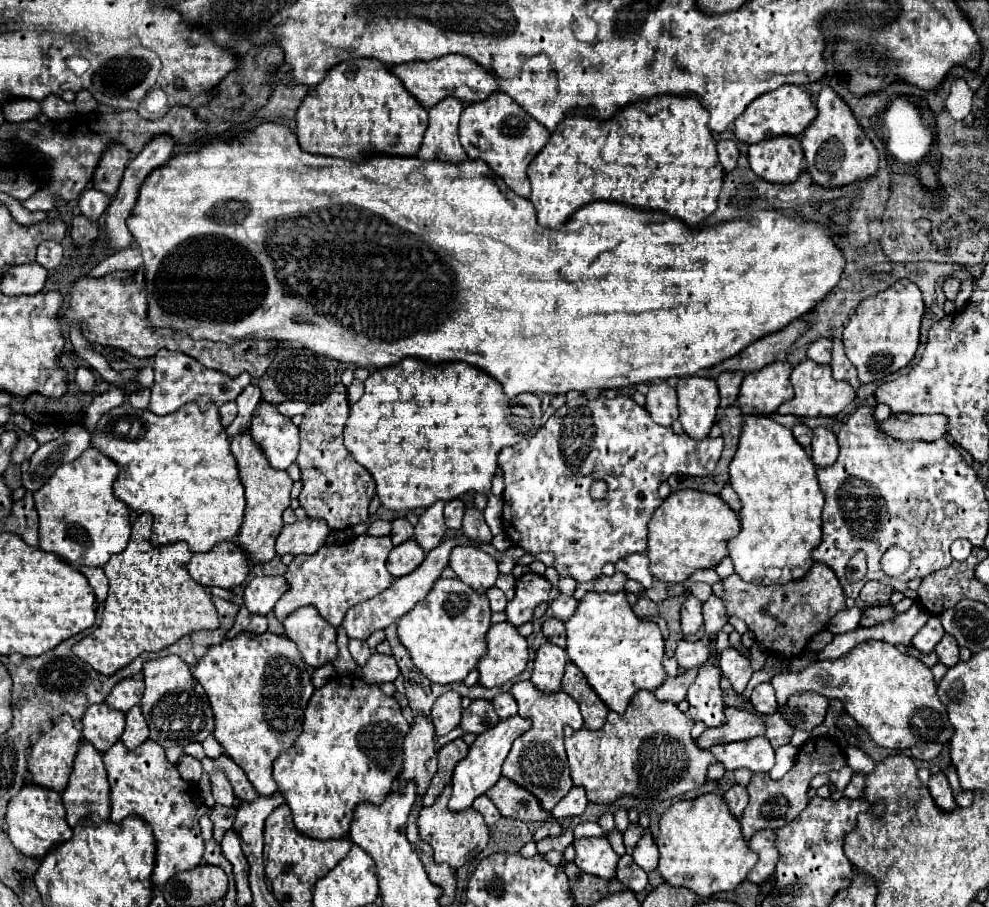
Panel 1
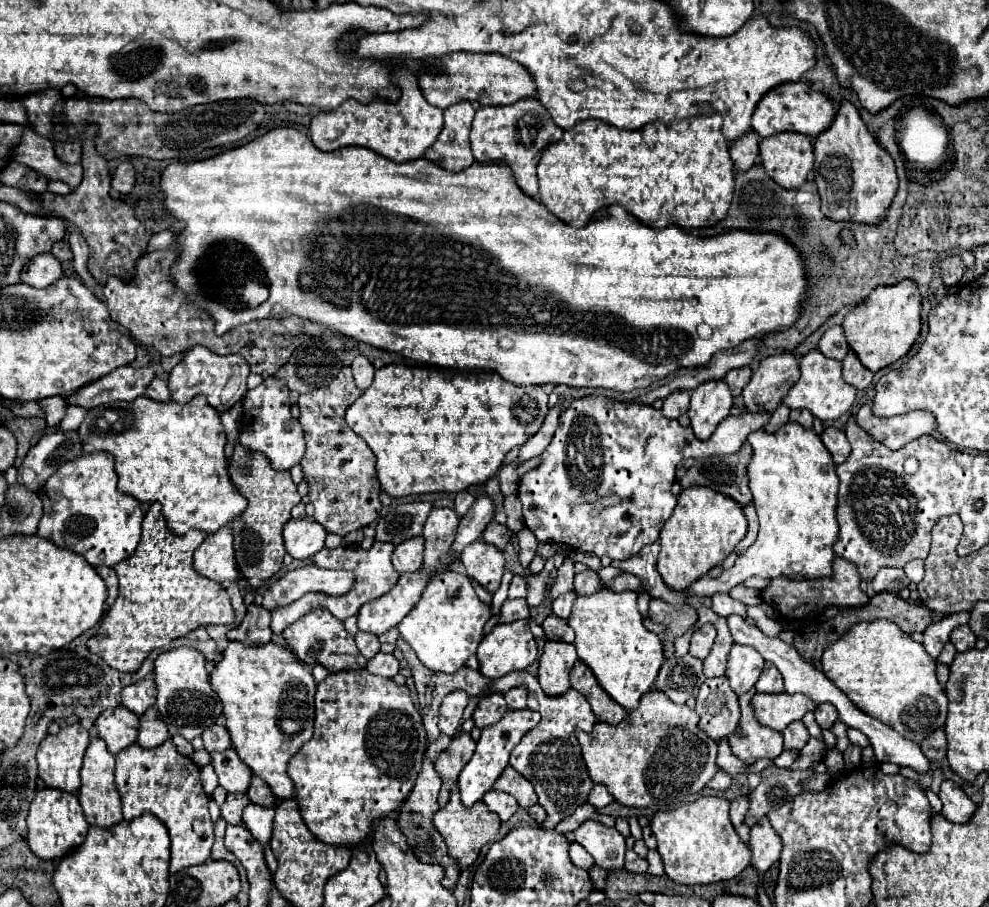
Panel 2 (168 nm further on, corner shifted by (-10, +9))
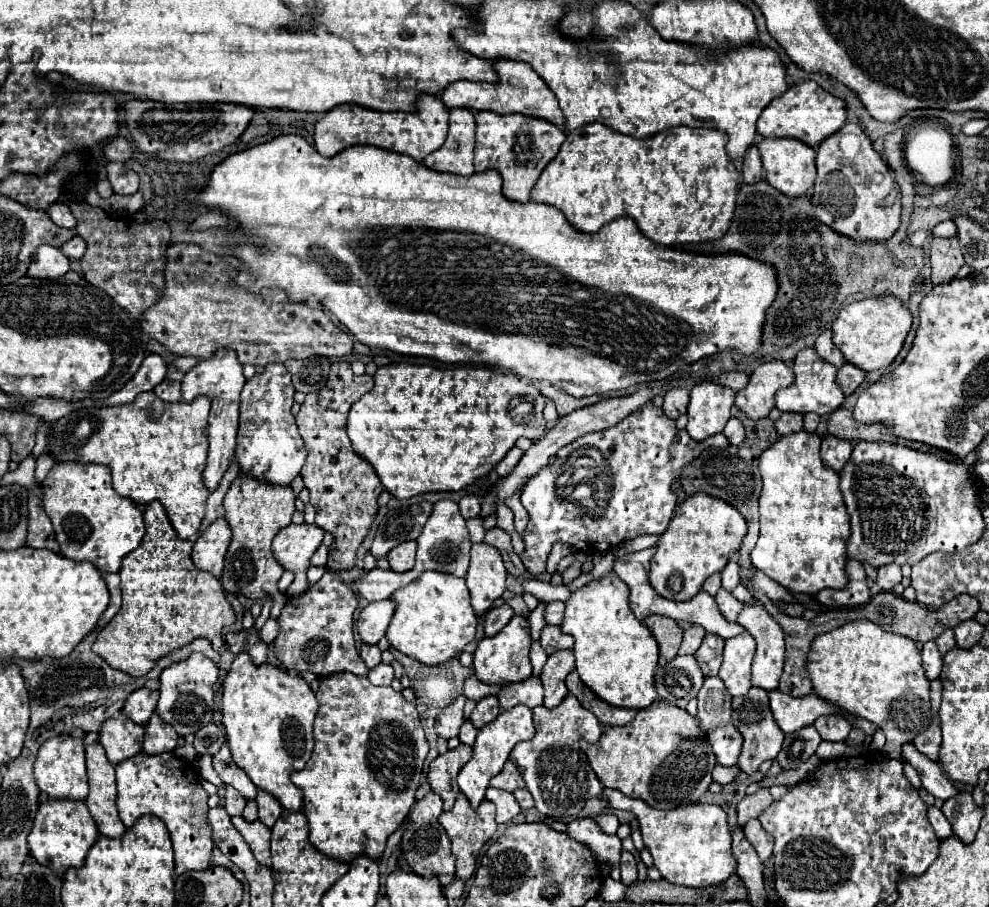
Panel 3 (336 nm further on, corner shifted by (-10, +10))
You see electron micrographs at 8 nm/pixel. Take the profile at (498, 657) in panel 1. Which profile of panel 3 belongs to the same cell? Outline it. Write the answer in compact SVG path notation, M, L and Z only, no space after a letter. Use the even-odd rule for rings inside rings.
M515 615L509 625L505 625L497 635L485 637L479 641L473 657L473 669L475 675L485 681L485 683L515 683L523 681L531 675L531 659L529 659L529 649L531 649L531 627L527 617Z

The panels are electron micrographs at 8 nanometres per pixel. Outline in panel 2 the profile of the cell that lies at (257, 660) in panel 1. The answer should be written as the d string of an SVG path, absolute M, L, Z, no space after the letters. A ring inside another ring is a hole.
M229 642L223 652L223 660L215 666L211 674L211 686L223 702L225 726L231 736L231 744L237 756L249 766L249 770L263 778L277 798L293 798L293 782L287 776L287 762L297 754L297 750L313 736L313 718L315 706L313 696L317 684L311 676L311 668L299 662L287 648L281 648L273 642L263 646L247 646L241 642Z

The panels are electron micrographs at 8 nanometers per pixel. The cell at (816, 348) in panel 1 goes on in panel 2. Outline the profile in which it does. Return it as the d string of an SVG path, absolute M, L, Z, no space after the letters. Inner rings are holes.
M831 326L819 340L819 352L833 360L843 360L849 352L849 344L845 340L845 334L841 326Z

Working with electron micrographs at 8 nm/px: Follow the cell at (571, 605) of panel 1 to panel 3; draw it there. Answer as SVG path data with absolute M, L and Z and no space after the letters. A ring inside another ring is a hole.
M551 601L551 603L547 603L547 609L545 609L547 623L549 625L561 625L563 609L565 609L565 603L563 601Z

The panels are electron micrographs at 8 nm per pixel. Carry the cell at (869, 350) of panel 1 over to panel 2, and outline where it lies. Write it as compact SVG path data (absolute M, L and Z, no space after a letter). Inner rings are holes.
M903 280L895 286L875 288L863 304L855 306L845 316L841 328L849 348L857 354L857 358L867 370L877 372L897 362L901 356L909 352L921 330L921 294L915 282Z

